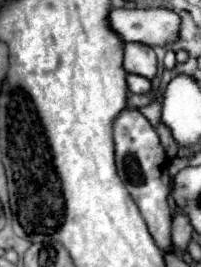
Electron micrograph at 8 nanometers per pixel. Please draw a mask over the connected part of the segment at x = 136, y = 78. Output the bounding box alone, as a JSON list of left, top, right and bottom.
[126,73,152,93]

